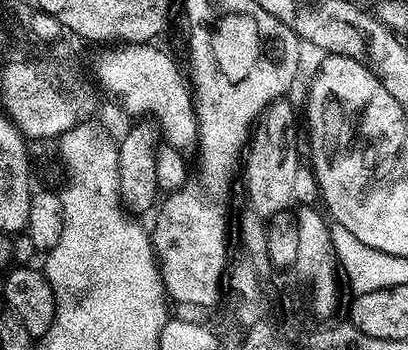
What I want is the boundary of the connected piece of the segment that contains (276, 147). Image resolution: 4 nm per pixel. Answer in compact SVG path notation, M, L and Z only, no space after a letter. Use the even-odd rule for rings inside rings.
M288 99L273 101L256 122L246 156L242 161L242 181L248 192L250 209L263 219L287 210L293 204L293 182L302 158L296 154L296 113Z

